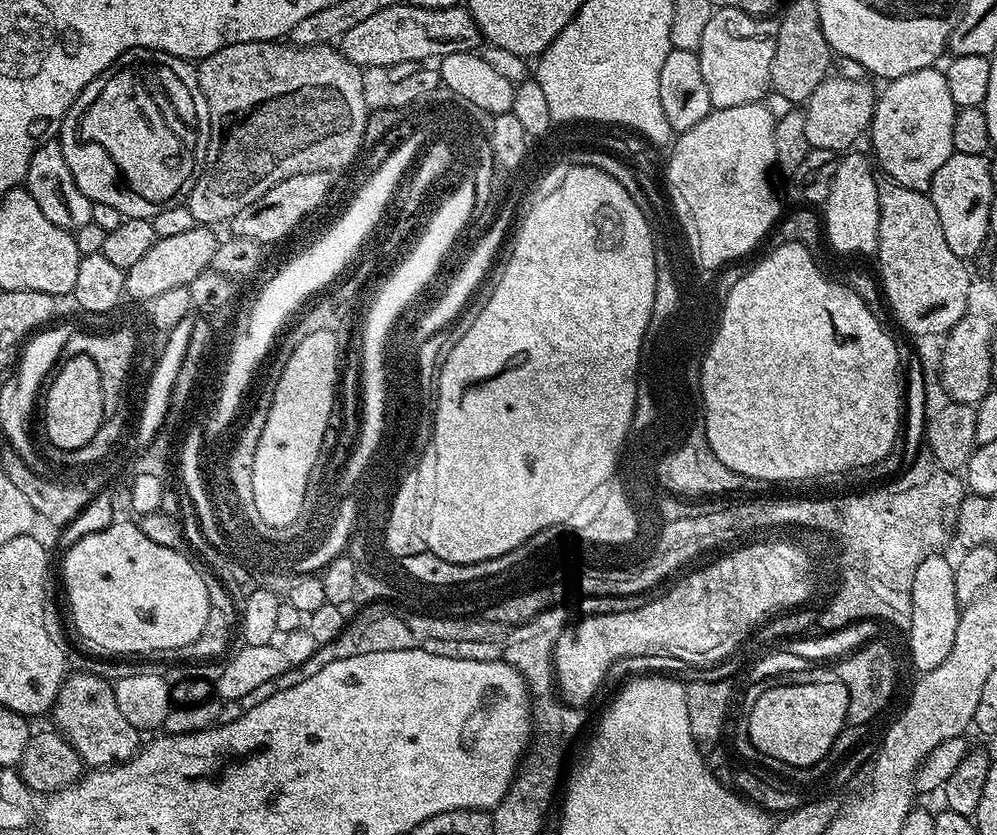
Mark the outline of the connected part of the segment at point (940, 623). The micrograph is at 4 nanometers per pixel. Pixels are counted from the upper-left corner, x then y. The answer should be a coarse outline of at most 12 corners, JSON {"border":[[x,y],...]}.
{"border":[[924,559],[914,574],[906,636],[917,673],[937,668],[962,605],[953,561]]}

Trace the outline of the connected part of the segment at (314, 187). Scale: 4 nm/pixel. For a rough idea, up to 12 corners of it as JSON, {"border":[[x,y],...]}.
{"border":[[327,172],[294,174],[230,221],[241,240],[284,240],[332,188]]}

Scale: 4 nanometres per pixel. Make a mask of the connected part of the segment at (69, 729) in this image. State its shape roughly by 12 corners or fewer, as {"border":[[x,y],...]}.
{"border":[[65,679],[55,731],[85,765],[125,764],[142,747],[109,681]]}

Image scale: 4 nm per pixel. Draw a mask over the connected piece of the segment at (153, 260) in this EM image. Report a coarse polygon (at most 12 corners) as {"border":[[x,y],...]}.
{"border":[[197,226],[158,238],[124,274],[151,302],[212,267],[218,236]]}

